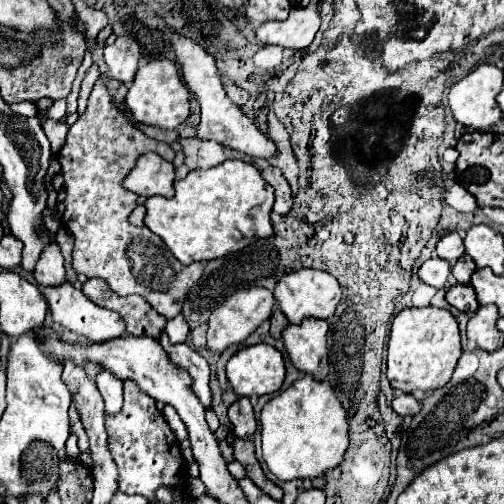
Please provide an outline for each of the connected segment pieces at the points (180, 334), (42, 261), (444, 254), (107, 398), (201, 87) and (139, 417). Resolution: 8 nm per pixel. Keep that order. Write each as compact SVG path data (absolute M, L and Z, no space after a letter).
M178 315L176 319L168 321L168 325L166 325L166 335L168 335L168 339L170 339L172 345L174 343L186 343L188 333L190 333L190 327L188 327L184 315Z
M52 241L44 247L34 271L32 271L34 279L42 285L60 285L64 283L64 259L62 253L58 249L58 245Z
M448 233L444 235L438 245L436 245L436 253L438 257L446 259L448 263L454 263L456 259L460 259L464 255L464 243L462 237L458 233Z
M102 371L96 377L96 385L100 395L104 397L104 407L108 415L116 415L122 407L122 381L118 381L112 373Z
M172 33L172 49L176 53L176 59L182 67L182 75L186 79L186 85L190 91L194 91L196 99L200 101L200 123L196 127L178 127L180 137L194 137L200 141L216 141L222 147L230 147L236 149L244 155L250 155L254 161L256 159L272 159L278 155L278 149L274 145L272 139L268 139L262 131L256 129L256 125L232 103L232 99L228 99L222 83L220 83L220 75L216 69L216 61L212 55L208 55L196 41L180 35L180 33Z
M124 381L124 407L116 417L106 417L108 447L118 465L118 485L122 493L142 493L154 503L154 491L162 485L176 485L184 473L184 459L180 455L180 443L168 427L164 415L160 415L156 403L138 389L136 383Z

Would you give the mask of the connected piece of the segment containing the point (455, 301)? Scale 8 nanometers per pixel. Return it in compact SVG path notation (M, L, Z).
M456 285L456 287L450 287L446 291L446 301L464 311L464 313L474 313L478 309L478 301L476 301L476 291L472 289L472 285Z

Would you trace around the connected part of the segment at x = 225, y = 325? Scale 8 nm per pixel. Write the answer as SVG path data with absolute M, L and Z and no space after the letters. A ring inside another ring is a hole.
M250 287L244 291L232 293L220 307L216 307L210 315L208 323L208 349L216 355L222 355L228 347L244 343L258 327L264 323L274 307L274 295L264 287Z

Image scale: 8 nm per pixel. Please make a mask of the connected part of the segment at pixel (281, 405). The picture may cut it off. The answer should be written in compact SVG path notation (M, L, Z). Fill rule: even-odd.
M302 375L286 391L272 397L260 413L260 425L262 457L268 469L284 481L314 479L338 467L350 443L346 411L332 385L316 381L310 375Z

